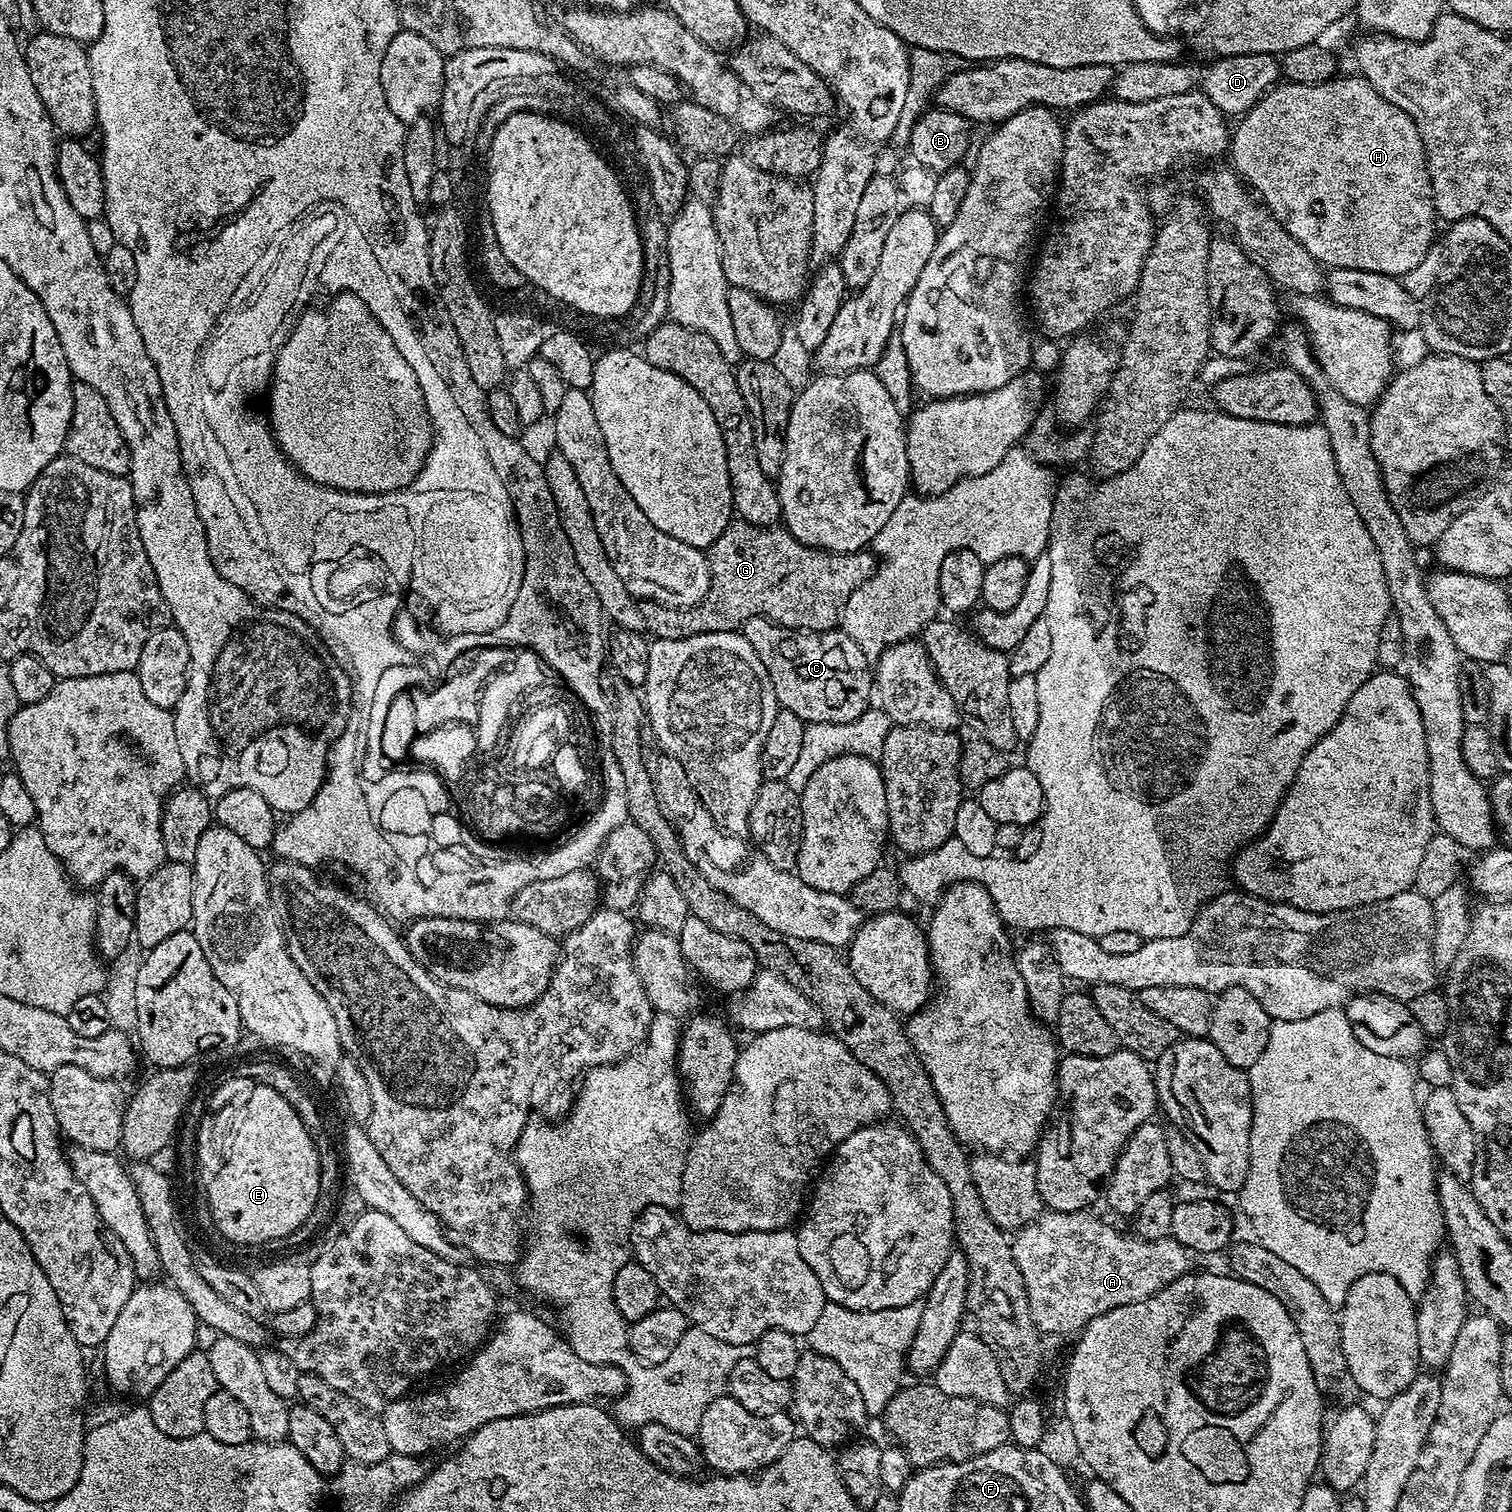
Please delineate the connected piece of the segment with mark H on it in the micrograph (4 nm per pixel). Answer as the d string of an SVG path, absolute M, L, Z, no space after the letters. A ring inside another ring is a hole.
M1359 74L1342 76L1321 84L1290 84L1287 82L1277 84L1249 112L1244 113L1242 119L1237 123L1241 123L1237 128L1235 125L1230 136L1230 157L1232 156L1233 160L1231 163L1236 172L1243 177L1249 189L1272 212L1274 218L1305 246L1320 265L1328 268L1374 270L1378 274L1403 278L1410 270L1414 270L1414 266L1418 266L1418 262L1422 262L1422 258L1426 258L1426 254L1434 247L1435 240L1432 239L1436 236L1436 224L1438 225L1436 207L1432 197L1432 183L1428 173L1428 159L1424 153L1422 138L1412 119L1402 110L1398 110L1398 106L1386 102L1386 98L1382 98L1382 94L1378 94L1378 90L1374 90L1374 86L1370 86L1370 82L1363 76Z

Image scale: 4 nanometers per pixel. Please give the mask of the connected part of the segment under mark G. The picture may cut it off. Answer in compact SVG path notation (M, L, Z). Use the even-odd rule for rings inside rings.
M739 518L733 519L726 530L706 550L710 570L710 590L706 598L692 608L675 608L653 600L642 600L638 611L646 622L646 633L652 640L694 638L711 632L734 632L743 629L744 623L755 616L765 616L775 624L799 632L831 632L839 625L840 612L846 598L854 594L876 572L877 557L871 551L827 552L798 542L783 526L759 528Z

